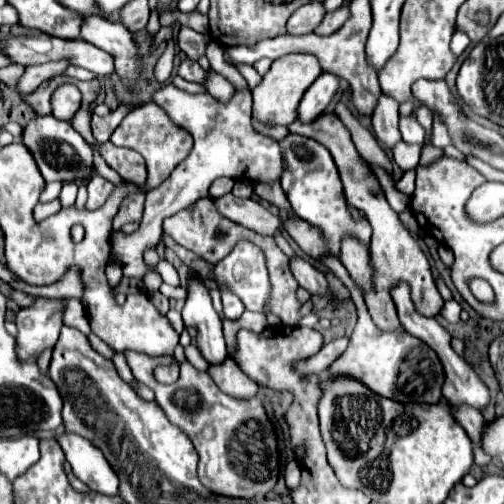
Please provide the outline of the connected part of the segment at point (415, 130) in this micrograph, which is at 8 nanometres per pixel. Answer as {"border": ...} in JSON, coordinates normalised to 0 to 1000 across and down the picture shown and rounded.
{"border":[[[821,220],[806,232],[794,232],[792,258],[804,282],[812,286],[839,286],[843,282],[843,254],[835,250],[821,226]]]}

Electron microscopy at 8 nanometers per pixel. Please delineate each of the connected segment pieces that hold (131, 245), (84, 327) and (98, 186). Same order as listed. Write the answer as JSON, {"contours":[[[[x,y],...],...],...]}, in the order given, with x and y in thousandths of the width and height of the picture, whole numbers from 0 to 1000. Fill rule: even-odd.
{"contours":[[[[335,167],[304,187],[304,202],[315,206],[347,246],[367,254],[383,270],[387,286],[379,306],[339,341],[339,349],[319,369],[292,381],[276,456],[264,464],[224,460],[220,468],[220,504],[228,504],[232,516],[240,520],[244,548],[276,556],[284,556],[284,548],[304,536],[288,524],[284,500],[288,492],[308,492],[315,484],[315,464],[323,464],[319,460],[323,433],[411,389],[423,357],[454,349],[462,357],[482,353],[506,361],[542,361],[562,341],[558,298],[550,278],[506,262],[498,250],[498,187],[466,183],[454,206],[438,206],[415,187],[371,187]]],[[[133,591],[125,599],[125,643],[129,647],[145,647],[153,655],[161,655],[169,667],[181,663],[181,651],[177,651],[177,635],[173,635],[173,623],[161,607],[157,595],[149,591]]],[[[185,345],[173,361],[173,413],[188,417],[200,411],[226,377],[226,365],[192,345]]]]}

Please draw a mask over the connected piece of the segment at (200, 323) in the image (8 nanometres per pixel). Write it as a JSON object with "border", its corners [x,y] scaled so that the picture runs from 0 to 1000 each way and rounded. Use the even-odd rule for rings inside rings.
{"border":[[[391,540],[375,544],[363,639],[367,639],[367,647],[383,647],[395,659],[391,690],[399,694],[399,702],[407,706],[407,714],[415,722],[435,722],[450,710],[438,631],[427,619],[415,575],[407,571],[407,563],[399,560]]]}

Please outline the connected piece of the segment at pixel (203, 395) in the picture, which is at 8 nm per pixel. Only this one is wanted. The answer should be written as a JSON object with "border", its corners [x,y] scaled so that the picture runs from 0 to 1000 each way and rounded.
{"border":[[[248,694],[244,702],[268,754],[308,778],[308,798],[323,810],[331,833],[379,869],[387,893],[395,897],[395,952],[419,976],[462,988],[506,988],[510,980],[534,980],[546,968],[558,933],[558,901],[546,841],[538,837],[514,786],[494,794],[450,786],[427,766],[411,738],[391,734],[371,714],[355,722],[355,754],[327,766],[308,758],[304,730],[319,718],[347,718],[347,710],[292,706],[268,694]]]}

